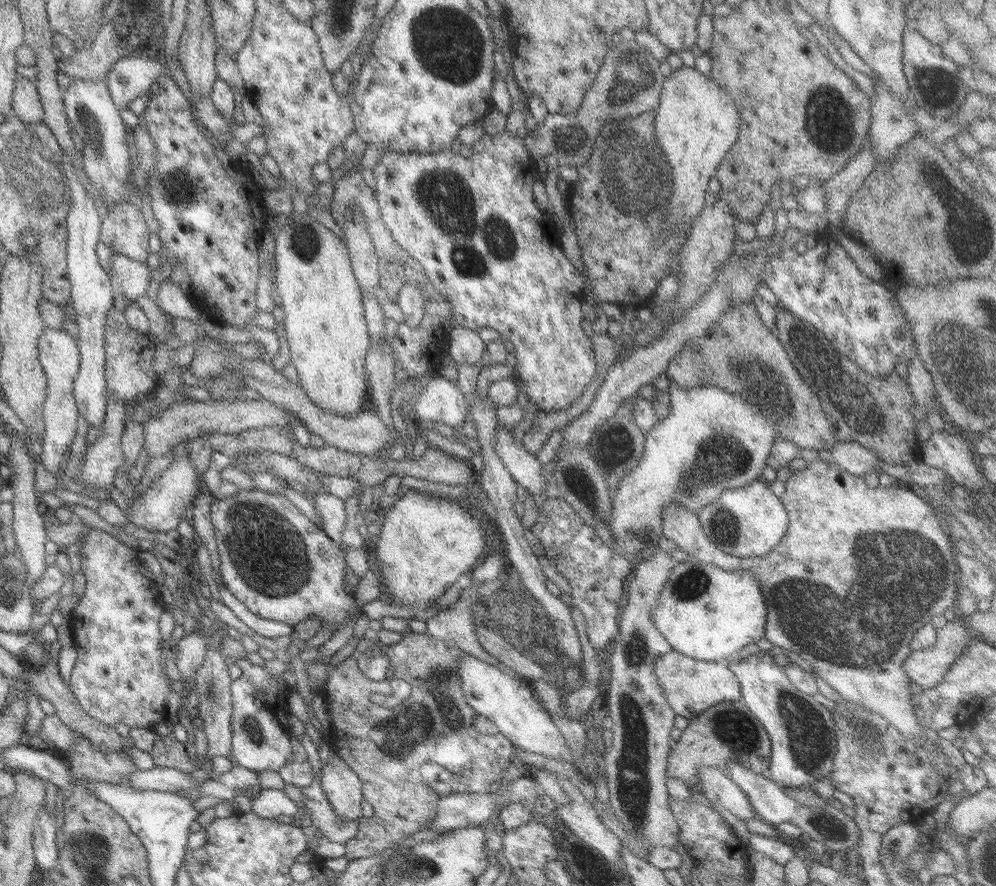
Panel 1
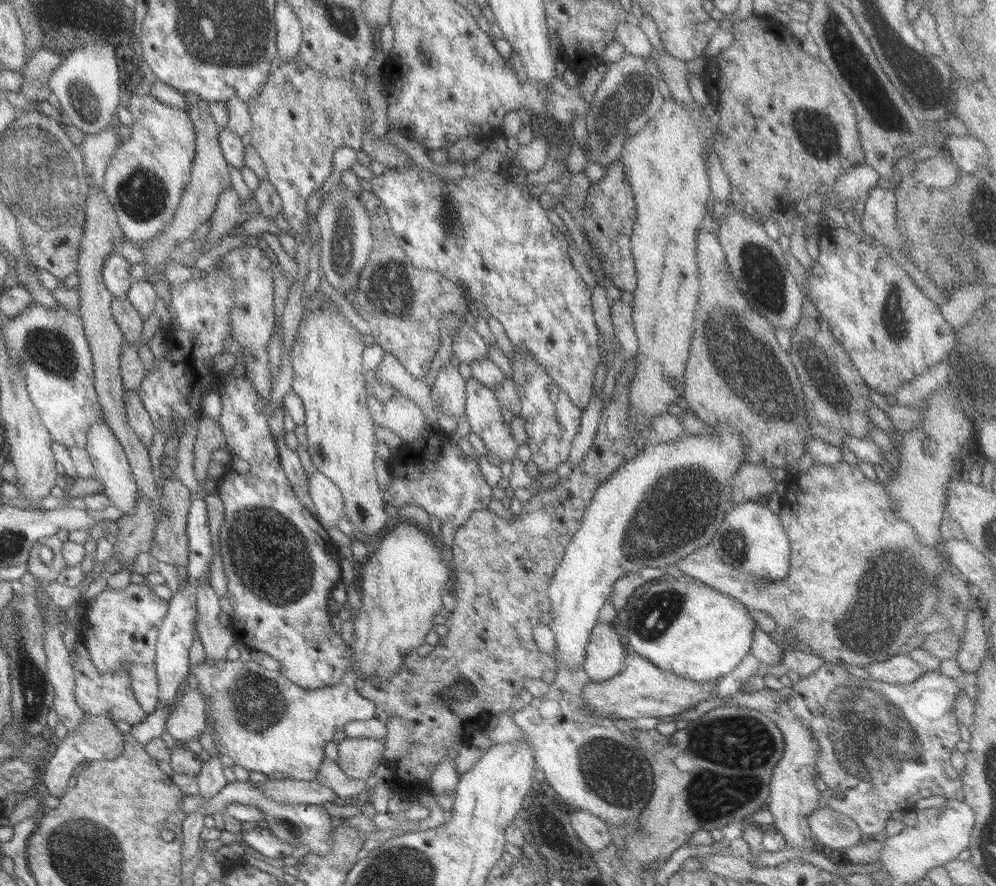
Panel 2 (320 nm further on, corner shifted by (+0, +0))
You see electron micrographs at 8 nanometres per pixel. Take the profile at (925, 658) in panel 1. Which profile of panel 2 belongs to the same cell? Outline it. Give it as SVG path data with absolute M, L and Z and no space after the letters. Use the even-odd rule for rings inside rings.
M901 653L868 664L864 669L869 679L891 685L910 683L923 674L914 660Z

